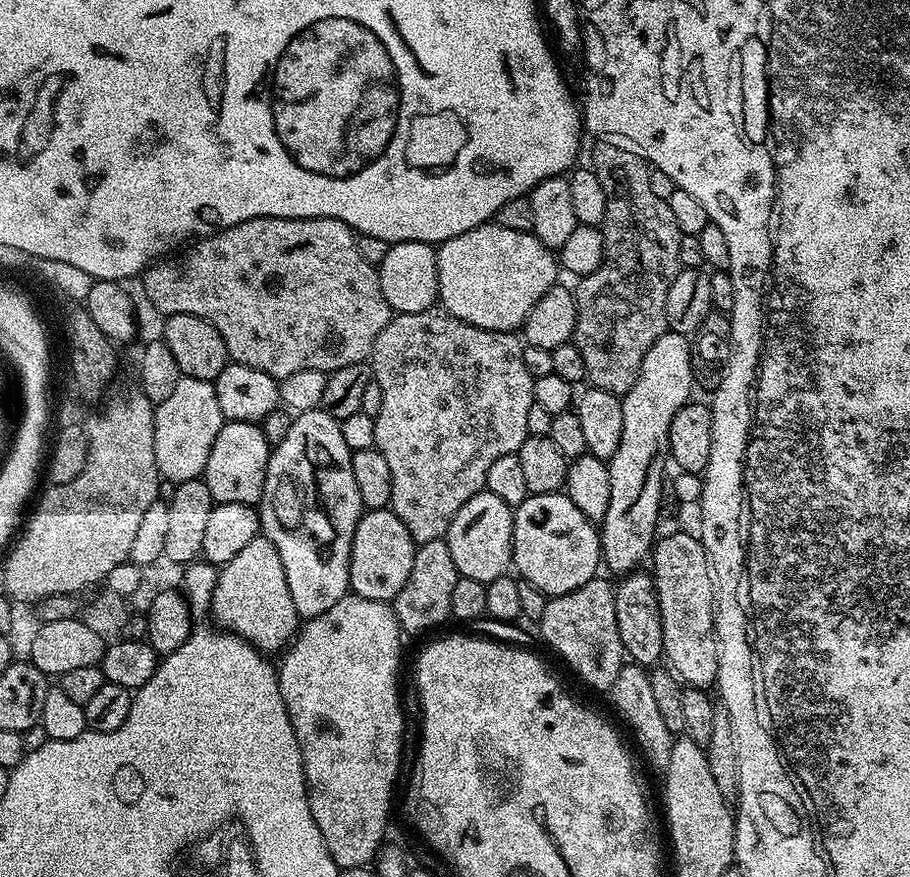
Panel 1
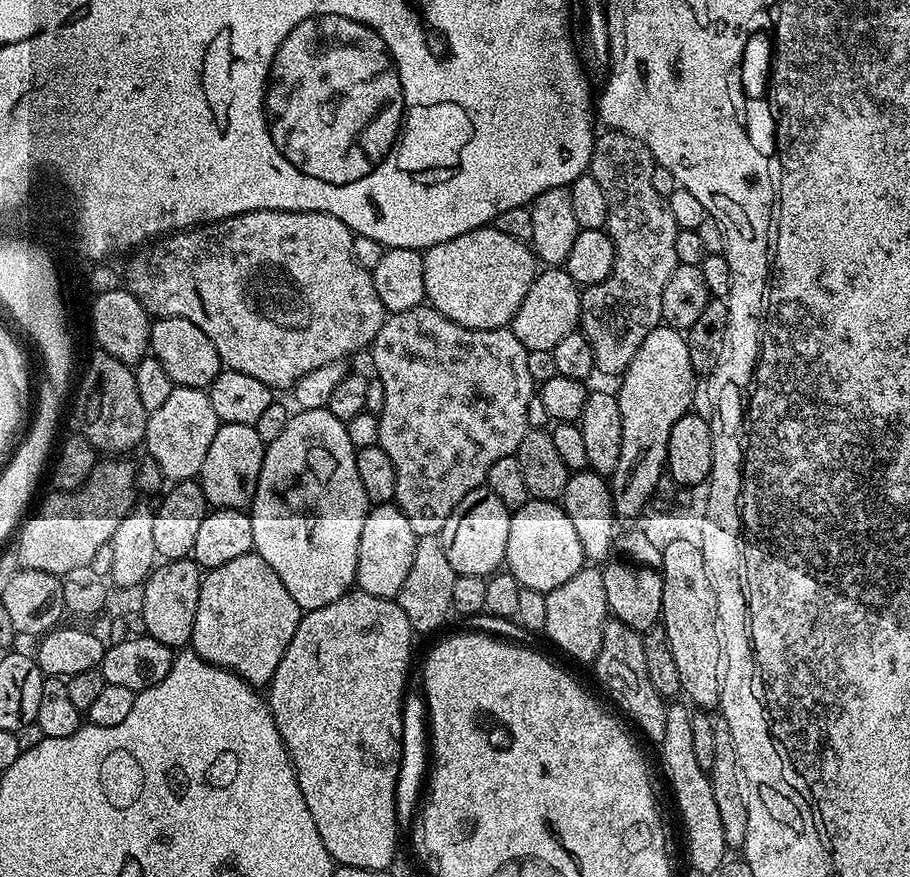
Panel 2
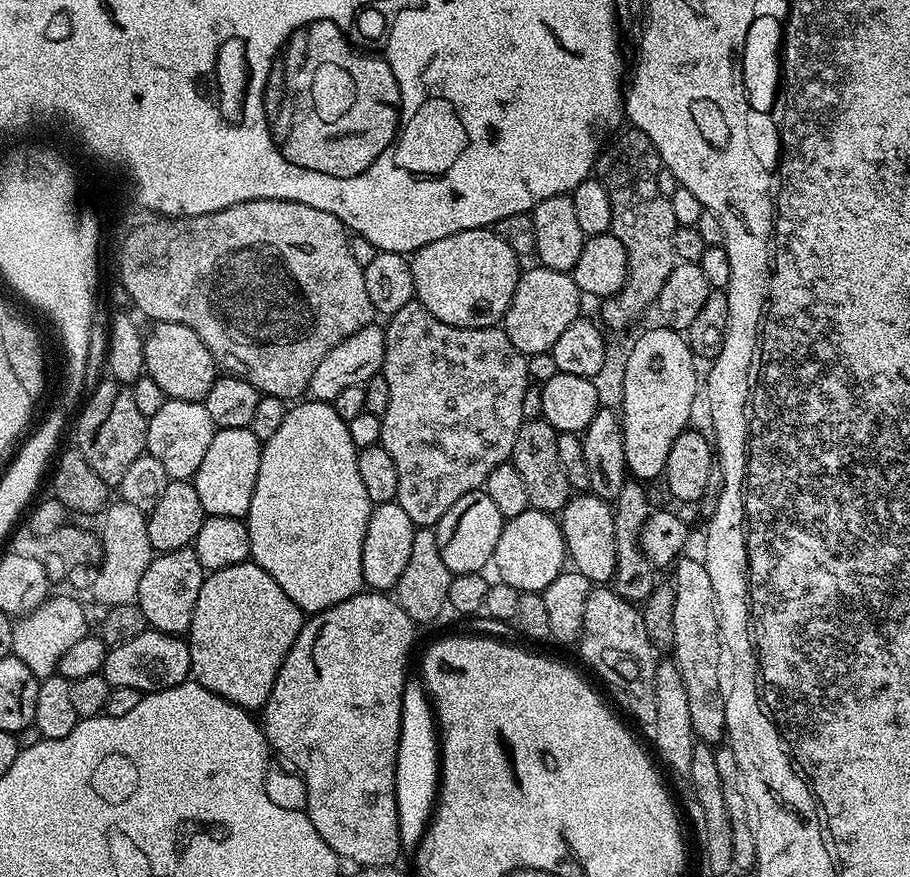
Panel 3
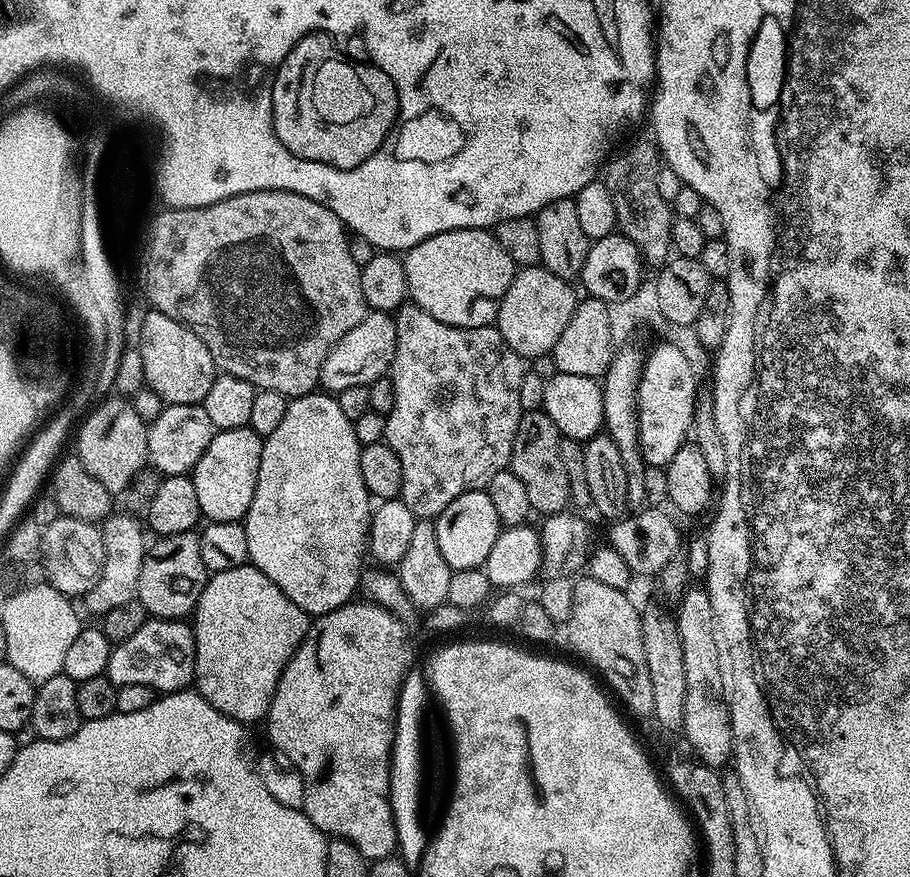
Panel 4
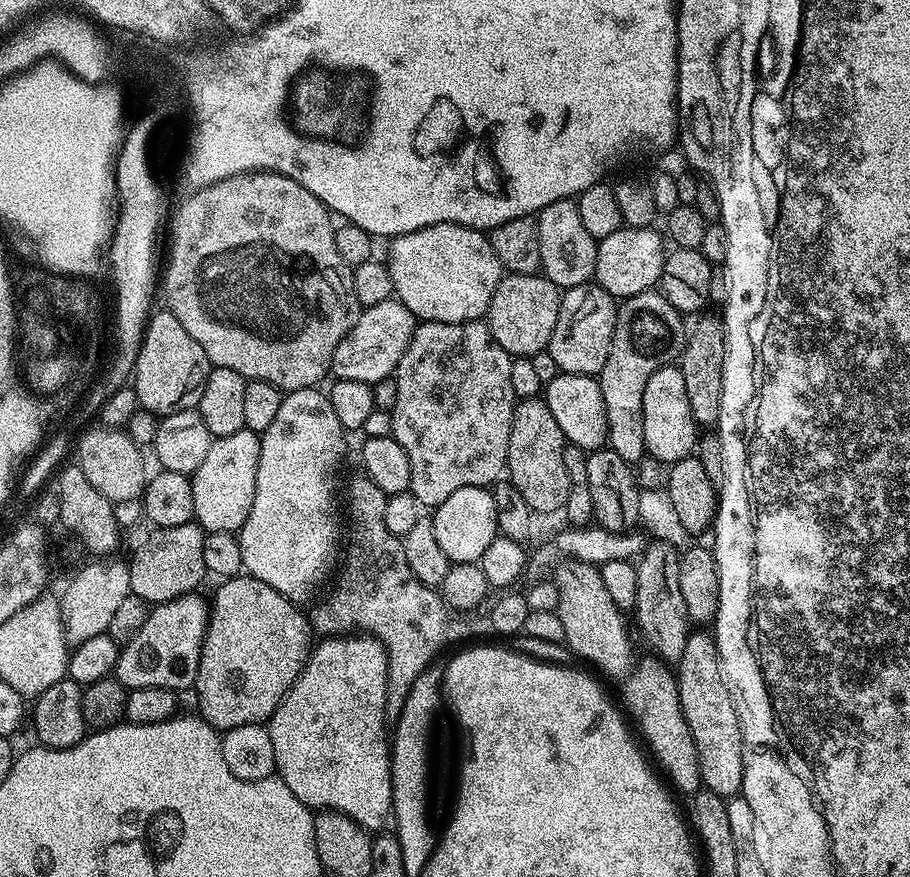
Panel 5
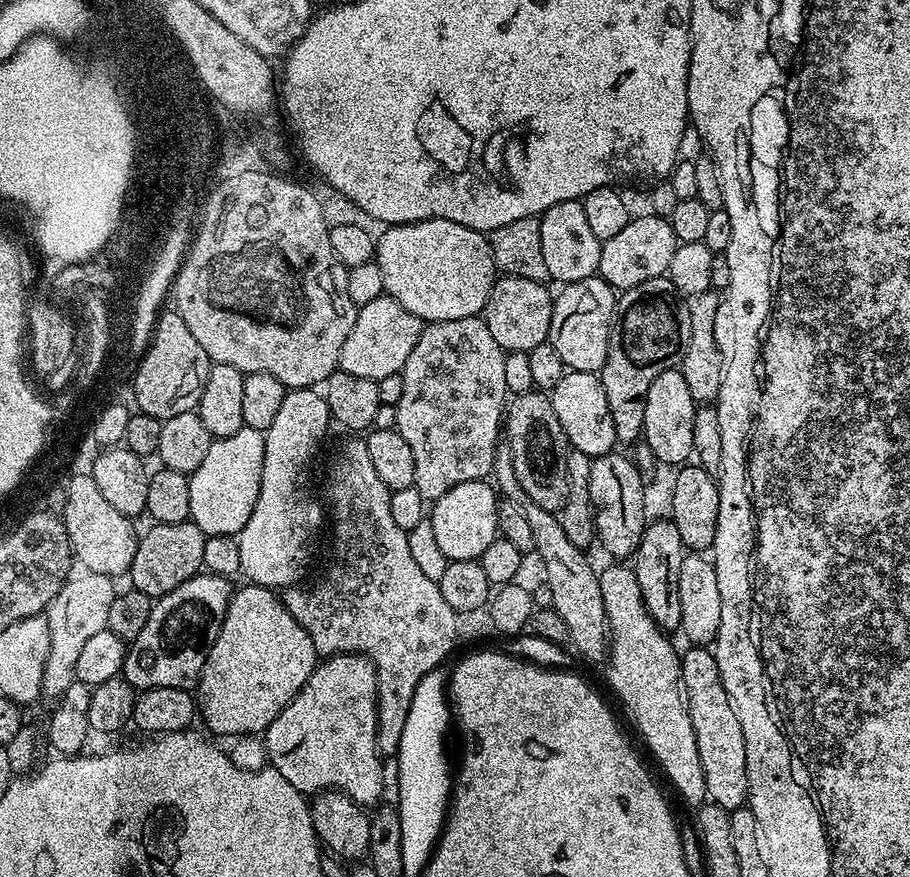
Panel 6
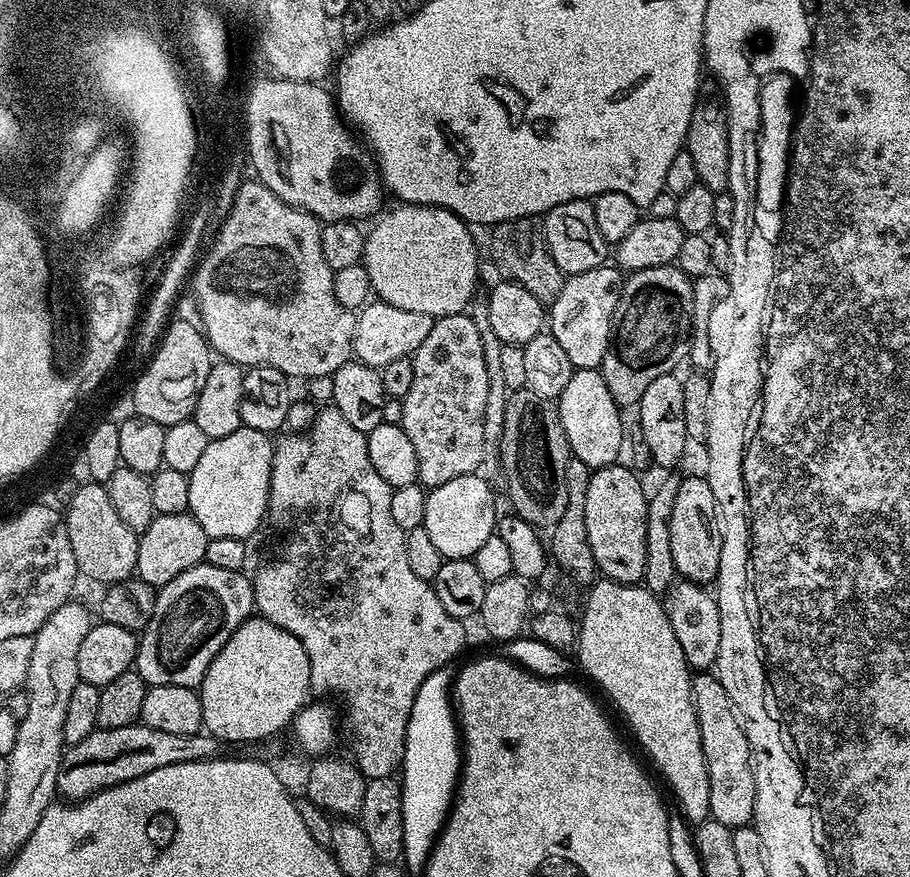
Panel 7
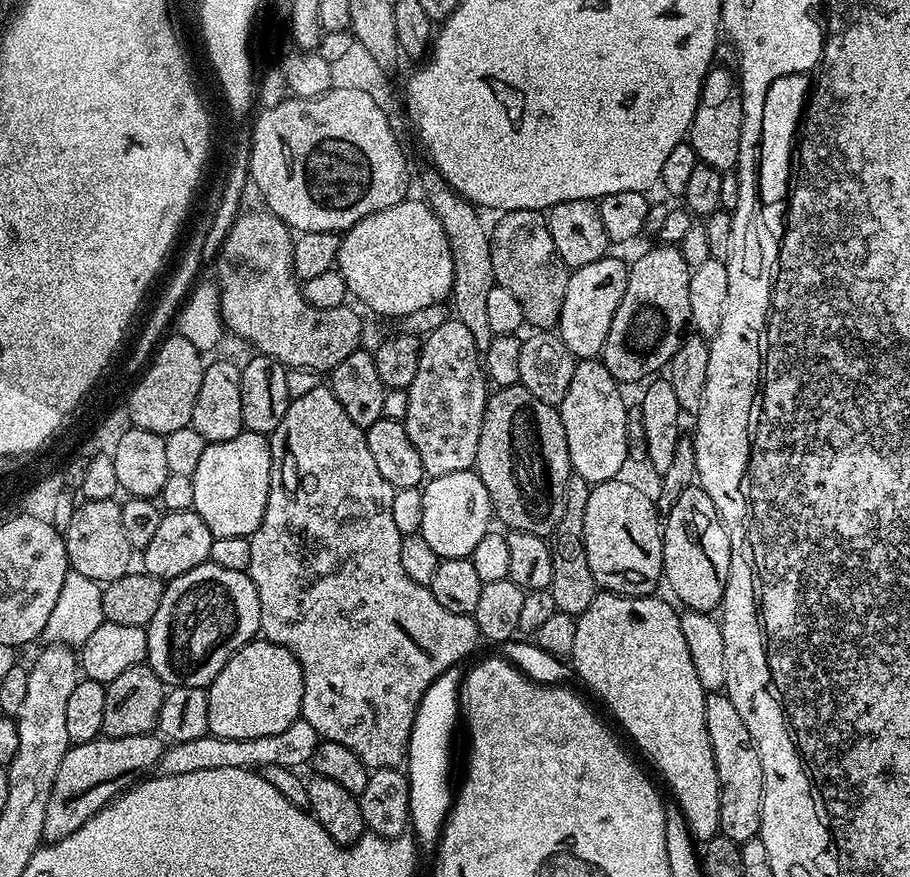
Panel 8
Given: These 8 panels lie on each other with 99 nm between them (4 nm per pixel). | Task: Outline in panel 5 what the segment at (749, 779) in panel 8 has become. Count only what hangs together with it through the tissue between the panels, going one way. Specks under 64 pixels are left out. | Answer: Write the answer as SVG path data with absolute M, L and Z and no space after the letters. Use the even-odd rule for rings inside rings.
M689 631L686 650L674 672L680 685L680 705L690 726L690 738L694 738L694 750L698 750L698 770L701 785L707 791L725 798L741 795L744 787L744 763L742 762L742 726L734 702L728 693L724 675L720 669L720 655L716 638L711 631Z

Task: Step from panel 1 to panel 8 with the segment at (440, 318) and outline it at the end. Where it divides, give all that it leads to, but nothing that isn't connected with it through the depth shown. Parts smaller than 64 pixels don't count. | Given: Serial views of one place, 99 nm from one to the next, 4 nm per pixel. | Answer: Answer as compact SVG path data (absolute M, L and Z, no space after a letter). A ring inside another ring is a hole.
M449 318L442 322L442 326L438 326L438 330L423 337L418 371L414 373L414 382L406 391L408 405L402 423L406 434L410 434L410 442L414 442L414 450L418 450L418 458L422 458L425 477L469 471L476 463L478 434L482 434L482 418L488 405L490 384L486 379L482 353L478 350L474 337L470 335L470 330L466 330L462 322Z

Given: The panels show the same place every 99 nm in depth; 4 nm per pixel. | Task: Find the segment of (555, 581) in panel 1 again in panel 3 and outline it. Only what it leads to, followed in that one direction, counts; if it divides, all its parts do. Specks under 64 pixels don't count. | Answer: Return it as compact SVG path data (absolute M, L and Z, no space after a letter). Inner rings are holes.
M529 508L527 512L523 512L522 514L518 514L513 518L513 520L507 521L504 525L504 529L502 530L502 534L498 538L498 546L494 546L494 554L492 555L492 564L494 565L494 569L496 568L496 572L501 581L505 584L509 584L510 586L514 586L520 592L539 592L543 593L544 588L546 586L550 586L550 582L554 582L554 578L558 578L558 574L562 571L565 571L566 568L566 549L564 547L564 535L560 533L560 525L557 523L555 519L547 512L539 512L537 508Z

